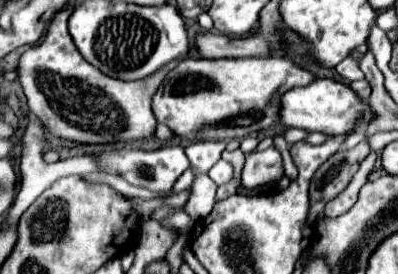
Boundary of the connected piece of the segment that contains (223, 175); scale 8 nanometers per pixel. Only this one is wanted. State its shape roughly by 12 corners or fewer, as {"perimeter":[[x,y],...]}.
{"perimeter":[[221,159],[207,175],[217,183],[233,177],[233,165]]}

